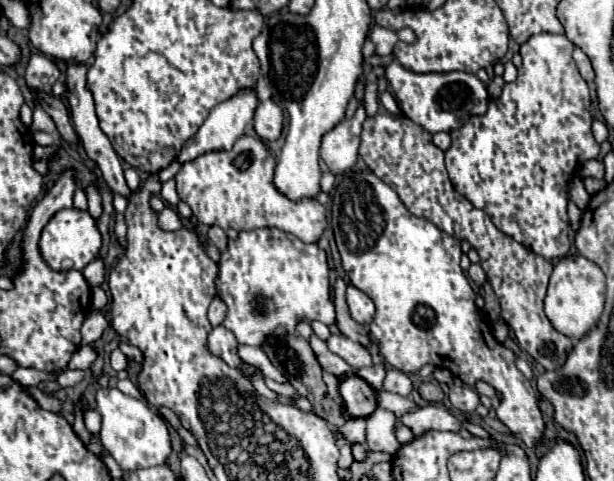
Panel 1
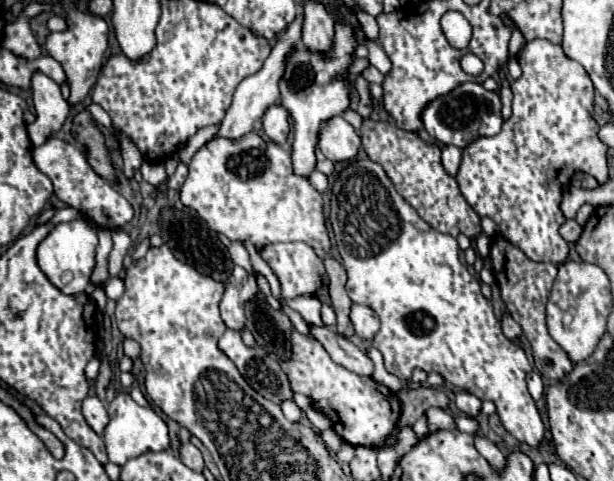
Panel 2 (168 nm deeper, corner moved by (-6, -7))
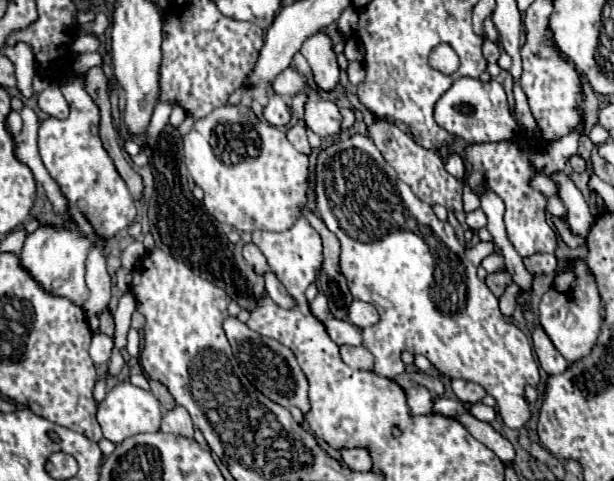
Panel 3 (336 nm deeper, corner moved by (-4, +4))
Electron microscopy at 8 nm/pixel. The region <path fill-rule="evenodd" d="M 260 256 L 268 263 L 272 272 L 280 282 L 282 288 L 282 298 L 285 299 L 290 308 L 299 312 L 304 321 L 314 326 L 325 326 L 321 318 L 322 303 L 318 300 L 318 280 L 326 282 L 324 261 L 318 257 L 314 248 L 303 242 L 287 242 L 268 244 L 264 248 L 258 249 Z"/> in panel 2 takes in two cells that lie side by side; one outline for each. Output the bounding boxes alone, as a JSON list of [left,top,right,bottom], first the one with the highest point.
[[258,242,326,298],[287,294,325,326]]

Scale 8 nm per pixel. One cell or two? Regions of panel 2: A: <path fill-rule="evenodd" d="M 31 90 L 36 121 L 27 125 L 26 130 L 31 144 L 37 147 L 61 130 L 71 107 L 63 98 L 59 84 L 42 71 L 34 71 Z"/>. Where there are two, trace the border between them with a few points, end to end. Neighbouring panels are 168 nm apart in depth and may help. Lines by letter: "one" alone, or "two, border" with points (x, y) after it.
A: one

